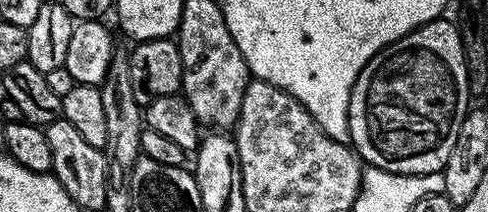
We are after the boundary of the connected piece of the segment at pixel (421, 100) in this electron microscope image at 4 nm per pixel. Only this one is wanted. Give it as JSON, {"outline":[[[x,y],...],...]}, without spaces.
{"outline":[[[447,20],[425,23],[392,45],[386,45],[357,75],[349,99],[347,132],[350,144],[368,166],[390,173],[408,173],[411,177],[437,173],[445,167],[453,143],[457,143],[461,119],[465,119],[472,100],[459,27],[454,20]]]}

